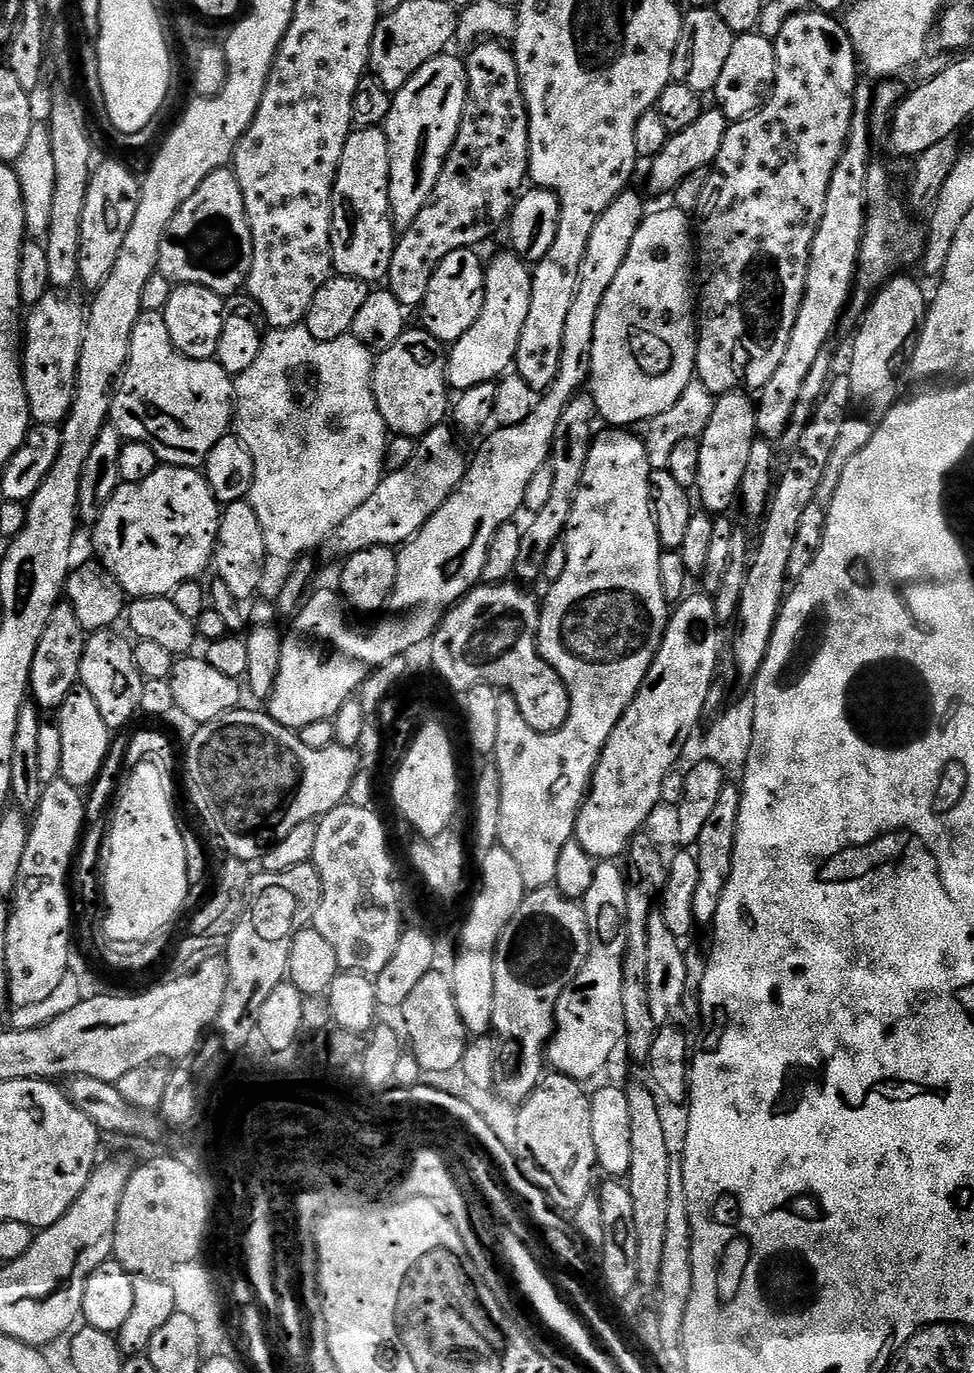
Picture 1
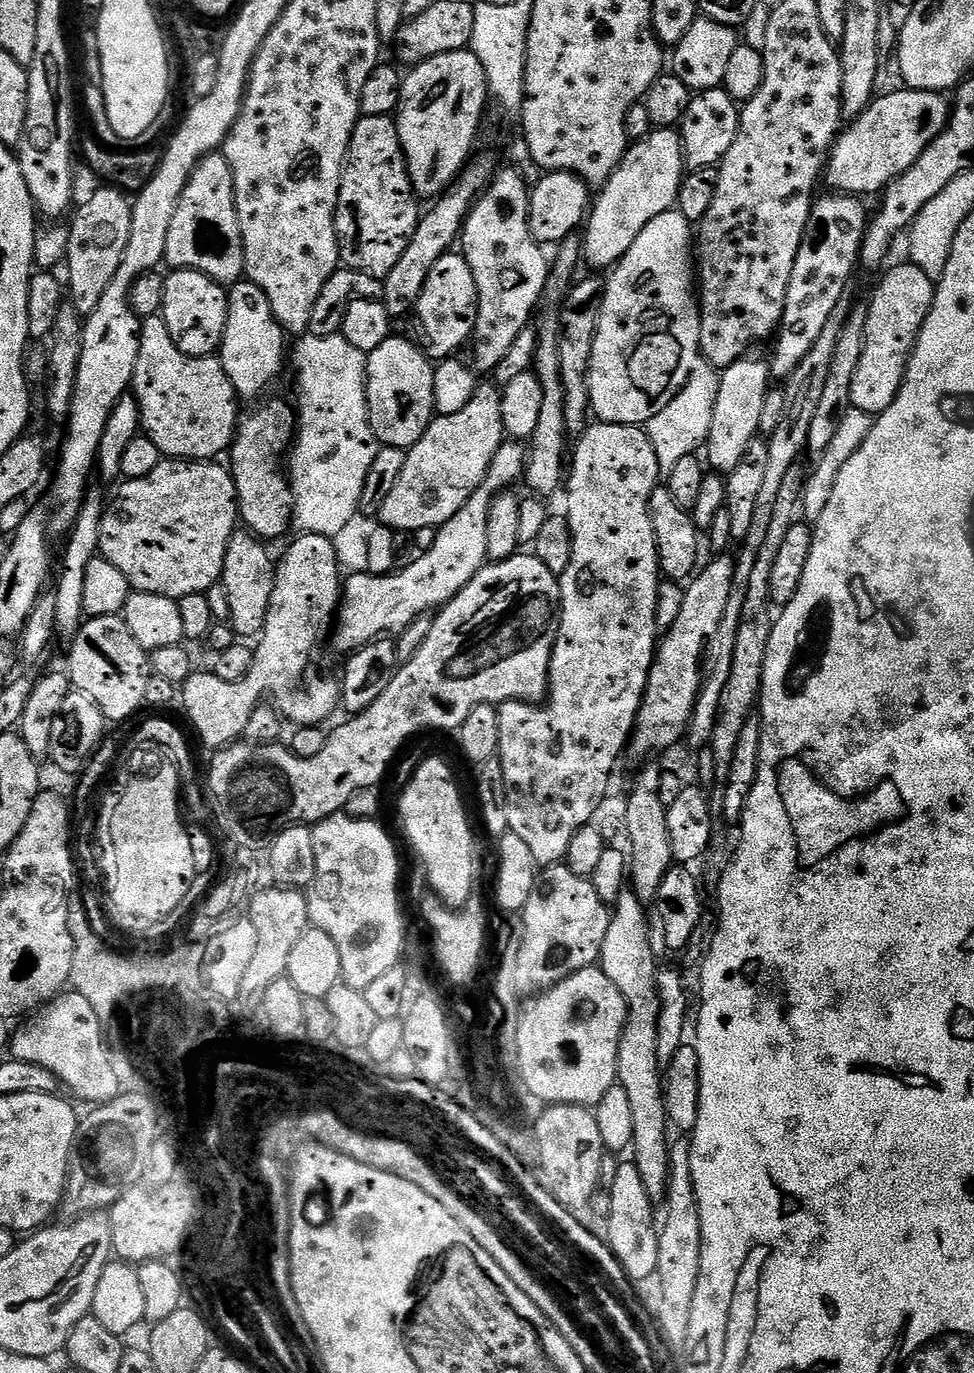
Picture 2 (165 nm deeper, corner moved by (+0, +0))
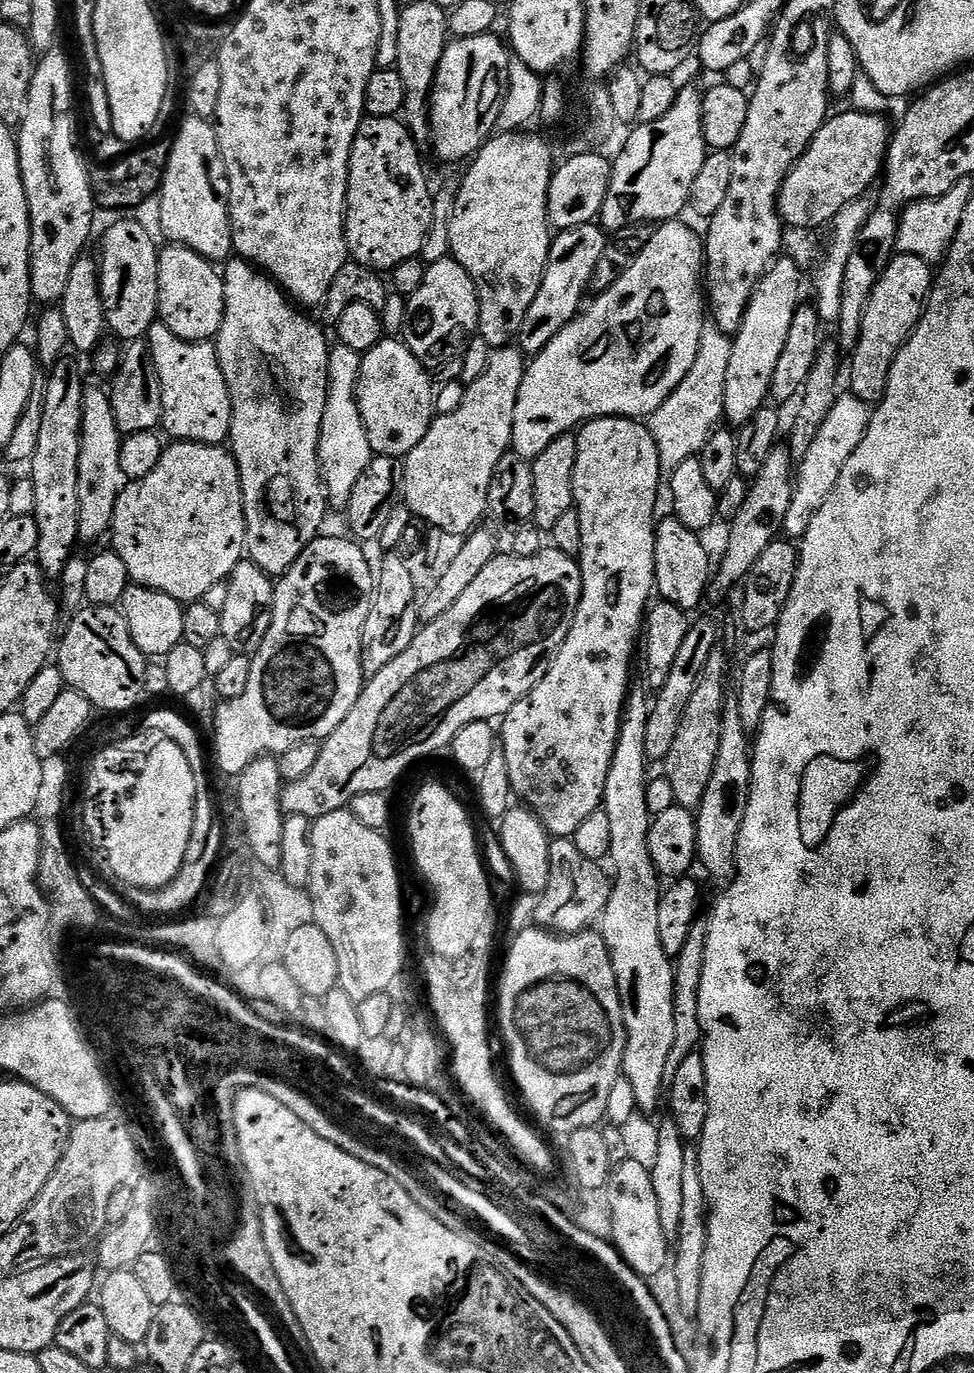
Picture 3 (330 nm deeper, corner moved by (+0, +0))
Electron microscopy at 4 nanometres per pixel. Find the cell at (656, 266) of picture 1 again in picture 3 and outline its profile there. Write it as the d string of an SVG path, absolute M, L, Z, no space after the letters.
M679 219L661 223L659 227L653 231L652 237L648 240L648 245L633 259L636 261L634 261L628 269L624 268L623 271L619 273L615 282L610 285L605 292L599 293L599 295L595 297L596 301L594 301L589 308L587 305L587 307L577 315L575 320L571 320L557 336L550 338L550 342L538 355L531 357L531 359L527 361L524 377L522 378L522 386L518 390L518 398L516 399L514 414L512 415L511 451L515 453L515 455L531 462L535 460L538 454L542 454L542 450L546 450L546 446L550 446L550 442L554 442L554 438L571 433L577 426L601 416L647 418L651 416L654 410L658 410L658 406L660 406L662 402L666 402L666 398L680 385L682 378L686 376L690 370L690 366L694 364L694 358L700 345L700 333L703 332L706 327L706 321L704 321L704 316L706 320L706 296L702 291L704 241L701 233L698 234L694 229L687 228L686 225L680 223L681 221Z

